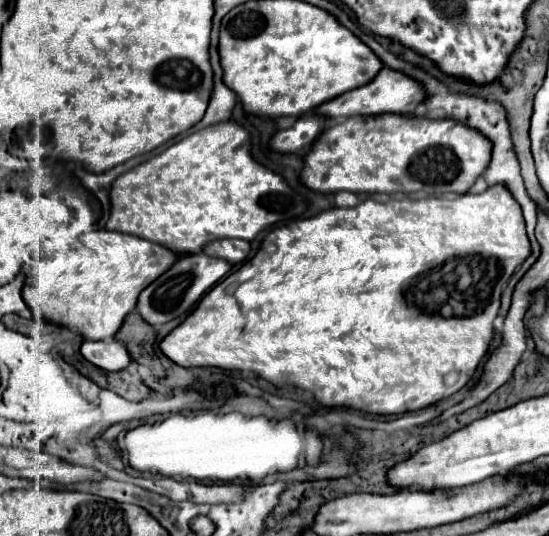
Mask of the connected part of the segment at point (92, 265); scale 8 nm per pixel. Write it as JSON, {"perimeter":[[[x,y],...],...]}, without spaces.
{"perimeter":[[[107,229],[91,231],[71,247],[67,267],[59,269],[55,283],[47,283],[47,277],[43,273],[39,289],[39,269],[35,267],[35,275],[23,287],[23,299],[31,307],[35,321],[39,321],[41,313],[55,325],[79,331],[83,339],[103,341],[117,335],[125,317],[135,309],[139,293],[187,255],[189,253],[175,253],[159,243],[151,243],[135,235]]]}

